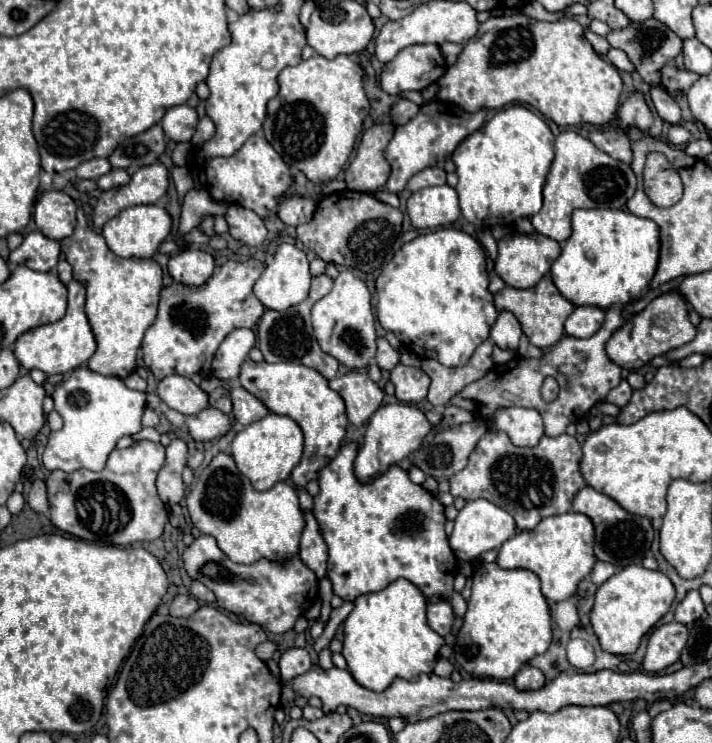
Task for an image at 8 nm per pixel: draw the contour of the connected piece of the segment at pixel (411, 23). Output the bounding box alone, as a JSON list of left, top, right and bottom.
[375,1,479,63]

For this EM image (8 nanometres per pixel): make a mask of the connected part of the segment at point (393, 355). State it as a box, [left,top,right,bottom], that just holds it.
[377,339,399,371]

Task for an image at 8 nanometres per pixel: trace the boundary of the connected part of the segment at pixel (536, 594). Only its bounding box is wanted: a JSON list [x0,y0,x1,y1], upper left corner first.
[453,561,551,681]

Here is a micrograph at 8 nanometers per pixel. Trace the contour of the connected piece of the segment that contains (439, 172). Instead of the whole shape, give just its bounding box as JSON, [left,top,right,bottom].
[407,167,445,191]

